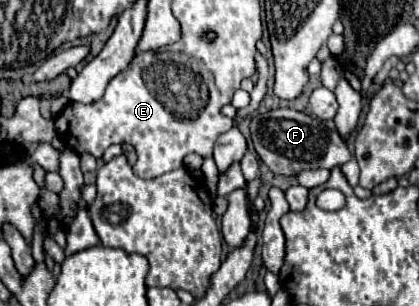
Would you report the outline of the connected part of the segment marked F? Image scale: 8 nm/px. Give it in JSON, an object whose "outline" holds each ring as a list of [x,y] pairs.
{"outline":[[[291,108],[269,110],[265,114],[259,112],[251,114],[249,132],[257,156],[275,174],[295,176],[301,170],[313,170],[313,168],[331,170],[351,160],[351,152],[345,140],[335,130],[331,130],[323,120]]]}

